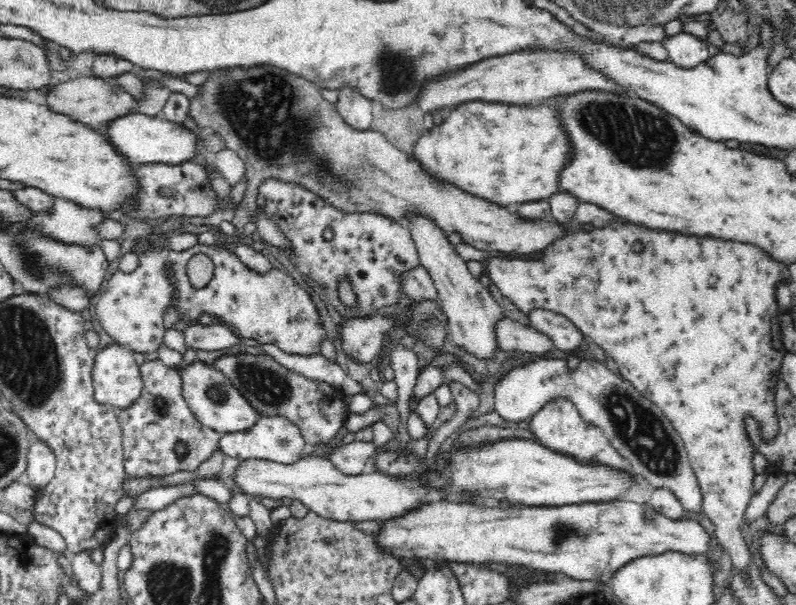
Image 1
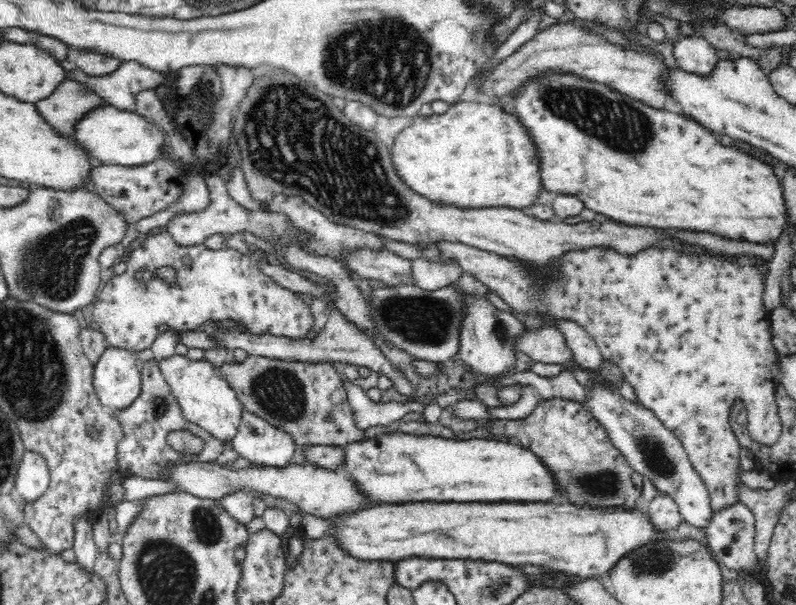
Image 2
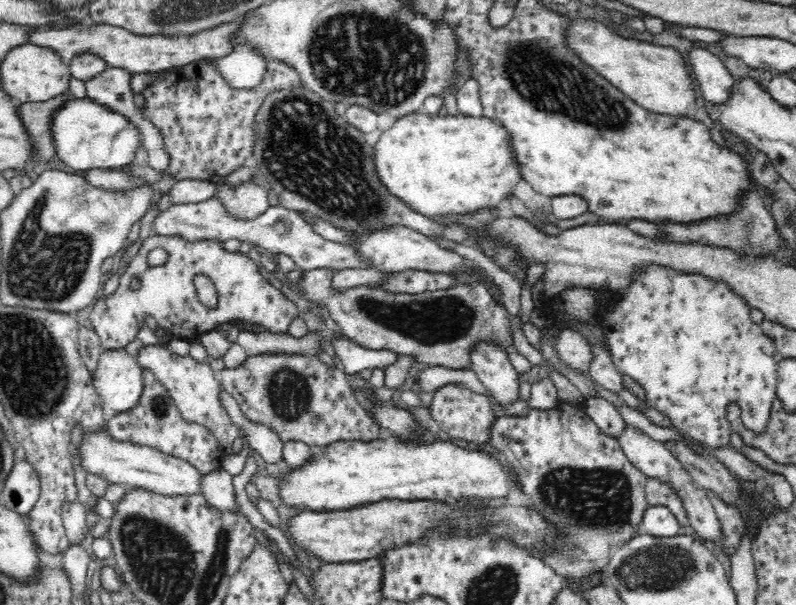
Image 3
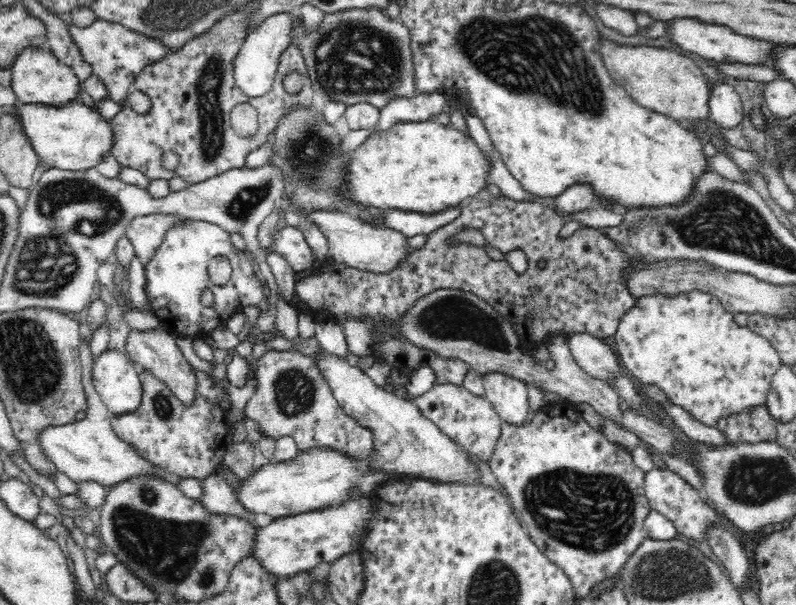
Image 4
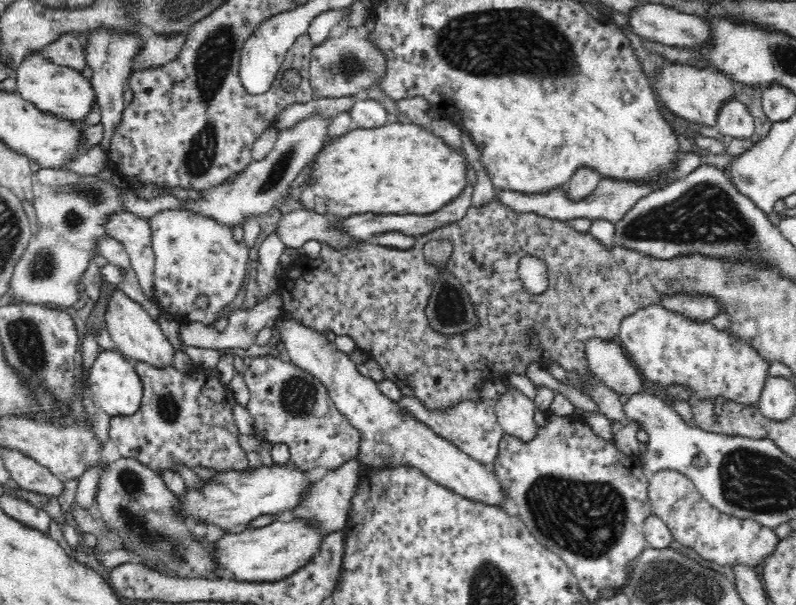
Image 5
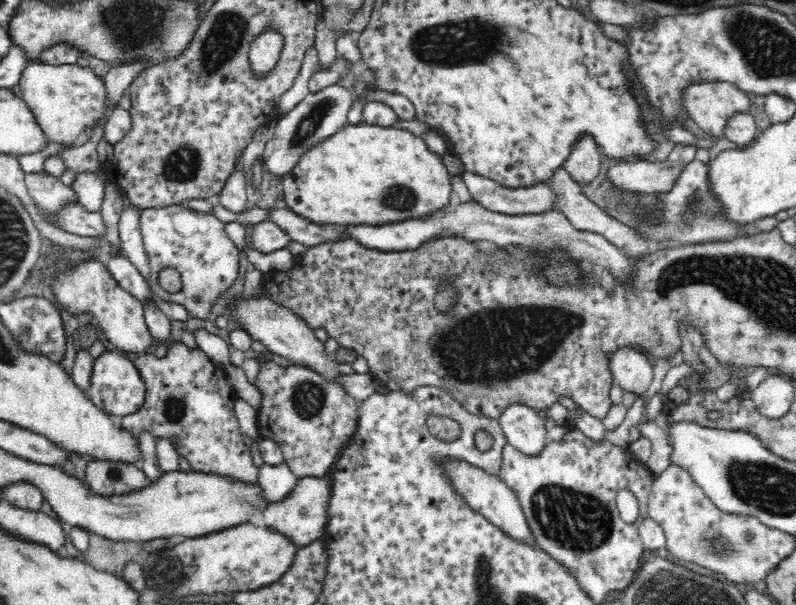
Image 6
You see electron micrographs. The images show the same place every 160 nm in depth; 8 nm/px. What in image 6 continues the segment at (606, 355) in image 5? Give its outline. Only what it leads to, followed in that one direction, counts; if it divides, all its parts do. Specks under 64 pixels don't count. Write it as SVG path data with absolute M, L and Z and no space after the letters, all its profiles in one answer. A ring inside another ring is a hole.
M632 347L616 348L607 356L607 365L613 384L637 396L646 392L654 378L650 360Z

